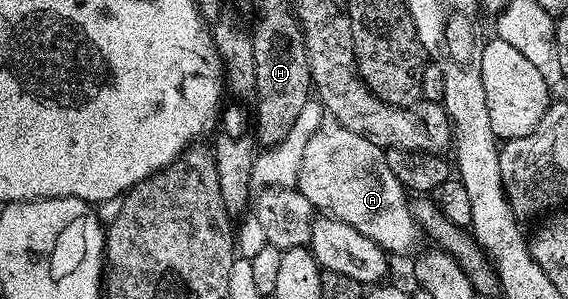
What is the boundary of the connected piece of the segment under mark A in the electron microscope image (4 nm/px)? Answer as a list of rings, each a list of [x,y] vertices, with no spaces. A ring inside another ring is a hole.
[[[324,123],[316,131],[313,139],[305,146],[305,155],[301,158],[301,171],[297,187],[305,199],[320,214],[328,217],[335,217],[341,223],[347,223],[361,235],[373,239],[388,254],[407,253],[421,238],[421,230],[414,213],[411,212],[411,201],[409,200],[408,190],[403,188],[403,184],[389,171],[389,163],[385,150],[377,143],[369,143],[357,131],[349,131],[338,123]]]

